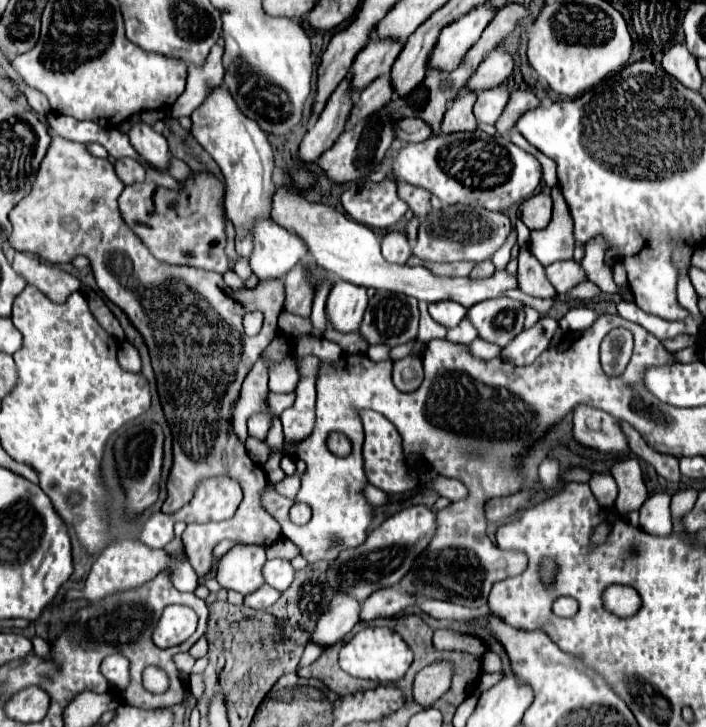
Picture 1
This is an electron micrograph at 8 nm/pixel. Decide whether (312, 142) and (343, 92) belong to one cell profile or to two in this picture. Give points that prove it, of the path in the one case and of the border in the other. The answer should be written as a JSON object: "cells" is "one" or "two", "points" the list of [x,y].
{"cells":"one","points":[[331,117]]}

